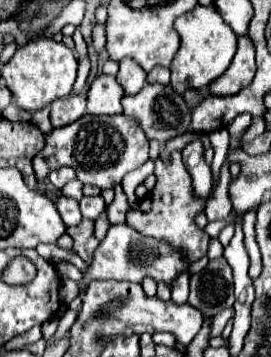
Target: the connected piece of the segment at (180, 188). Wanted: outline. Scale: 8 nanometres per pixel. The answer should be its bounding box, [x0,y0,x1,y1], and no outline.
[126,151,210,263]

